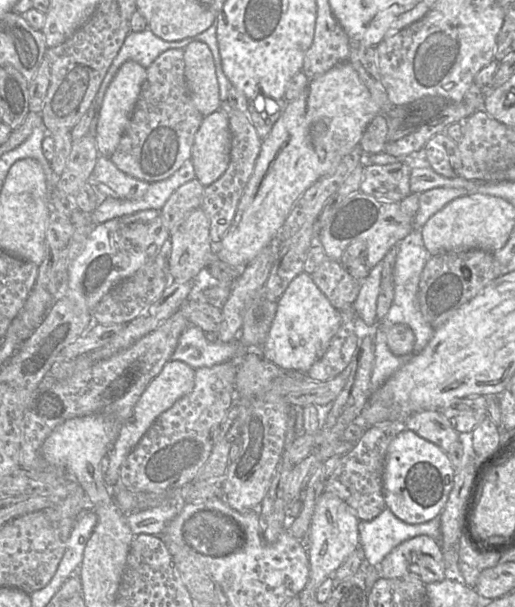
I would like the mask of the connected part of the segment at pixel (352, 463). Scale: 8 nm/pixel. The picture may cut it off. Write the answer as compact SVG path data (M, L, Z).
M391 421L366 428L354 448L340 456L340 463L325 481L324 491L333 493L346 502L360 521L371 521L386 508L383 474L387 451L393 439L404 429L404 424Z

